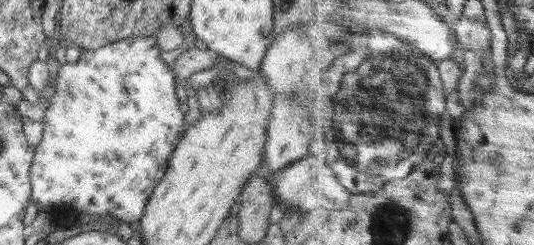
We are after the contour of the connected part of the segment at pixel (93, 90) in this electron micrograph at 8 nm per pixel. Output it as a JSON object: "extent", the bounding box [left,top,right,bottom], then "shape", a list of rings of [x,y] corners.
{"extent":[30,36,185,227],"shape":[[[149,36],[146,37],[129,37],[122,41],[115,41],[100,47],[98,49],[82,50],[81,56],[75,63],[66,63],[59,67],[56,76],[56,88],[49,90],[44,97],[44,110],[45,116],[42,120],[43,139],[37,147],[35,147],[35,154],[30,168],[30,181],[31,181],[31,201],[35,203],[38,209],[42,207],[52,207],[50,213],[54,222],[60,221],[57,227],[74,227],[83,226],[87,227],[86,220],[79,221],[79,215],[88,215],[94,217],[94,221],[99,220],[102,216],[110,215],[114,219],[122,222],[139,221],[142,214],[145,212],[145,205],[148,203],[148,198],[152,190],[158,183],[161,177],[164,177],[164,172],[167,170],[170,156],[173,149],[180,143],[180,139],[184,137],[184,115],[185,113],[180,110],[180,101],[176,98],[176,80],[173,69],[162,60],[159,56],[159,47],[155,45],[155,41],[151,40]]]}

